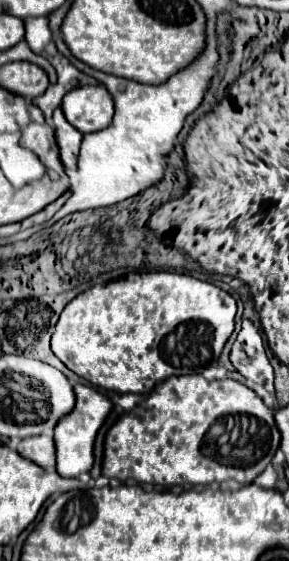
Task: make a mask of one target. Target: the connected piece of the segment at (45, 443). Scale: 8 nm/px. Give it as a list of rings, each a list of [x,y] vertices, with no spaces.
[[[33,436],[19,442],[17,452],[45,470],[55,470],[55,442],[51,436]]]

